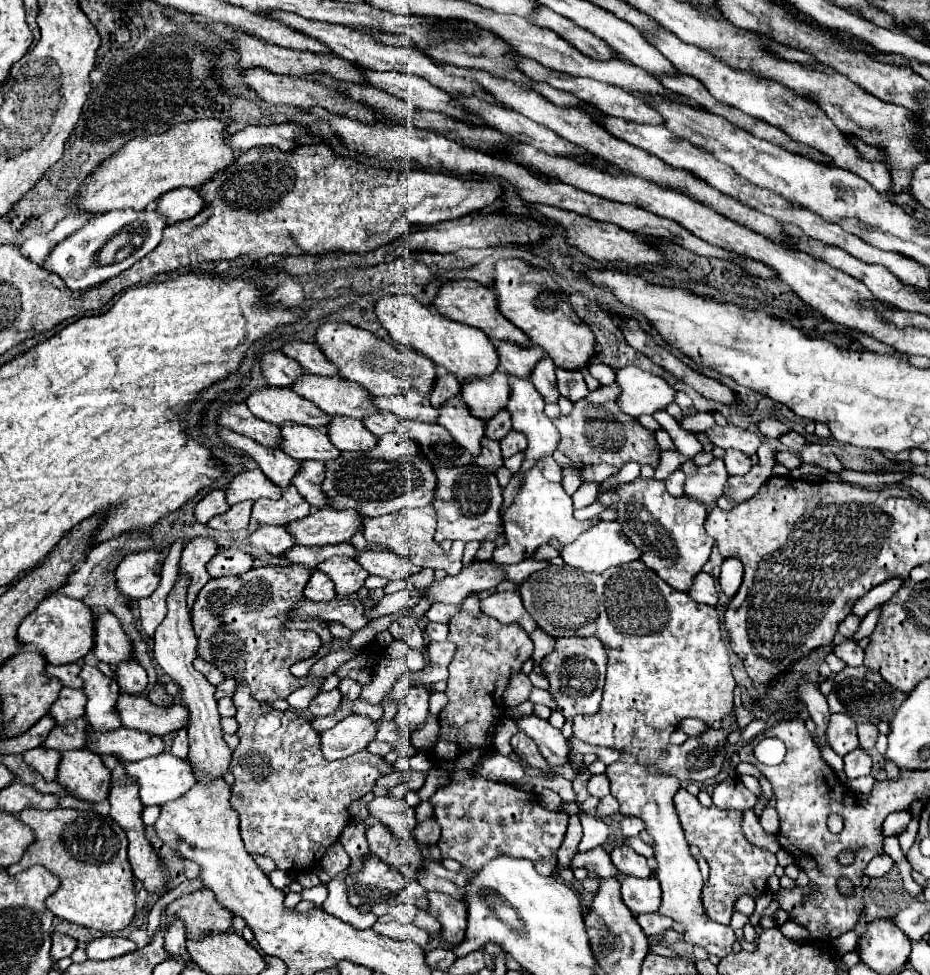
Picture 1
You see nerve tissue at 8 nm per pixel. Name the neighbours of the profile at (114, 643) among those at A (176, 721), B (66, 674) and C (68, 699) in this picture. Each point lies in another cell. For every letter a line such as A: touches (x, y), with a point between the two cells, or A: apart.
A: apart
B: apart
C: apart

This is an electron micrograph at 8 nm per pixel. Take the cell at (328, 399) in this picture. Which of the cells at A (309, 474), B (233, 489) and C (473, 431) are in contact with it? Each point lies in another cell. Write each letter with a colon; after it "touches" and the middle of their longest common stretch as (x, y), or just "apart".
A: apart
B: apart
C: apart

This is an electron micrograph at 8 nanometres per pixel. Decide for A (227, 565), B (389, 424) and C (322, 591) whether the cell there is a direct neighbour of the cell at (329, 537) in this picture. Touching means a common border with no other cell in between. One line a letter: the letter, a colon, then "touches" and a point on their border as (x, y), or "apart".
A: apart
B: apart
C: apart

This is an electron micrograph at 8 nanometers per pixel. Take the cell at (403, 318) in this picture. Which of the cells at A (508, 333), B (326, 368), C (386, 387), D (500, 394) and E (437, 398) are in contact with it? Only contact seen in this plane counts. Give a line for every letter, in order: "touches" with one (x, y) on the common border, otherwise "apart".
A: touches (461, 322)
B: apart
C: touches (427, 357)
D: touches (479, 377)
E: touches (451, 373)

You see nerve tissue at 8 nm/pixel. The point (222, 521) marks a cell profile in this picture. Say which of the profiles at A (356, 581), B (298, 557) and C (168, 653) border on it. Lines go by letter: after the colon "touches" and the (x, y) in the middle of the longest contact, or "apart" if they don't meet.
A: apart
B: apart
C: apart

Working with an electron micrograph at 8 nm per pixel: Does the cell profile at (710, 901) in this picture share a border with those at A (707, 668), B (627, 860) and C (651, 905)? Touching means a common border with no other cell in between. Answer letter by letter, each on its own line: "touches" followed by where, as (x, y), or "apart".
A: touches (678, 817)
B: apart
C: apart

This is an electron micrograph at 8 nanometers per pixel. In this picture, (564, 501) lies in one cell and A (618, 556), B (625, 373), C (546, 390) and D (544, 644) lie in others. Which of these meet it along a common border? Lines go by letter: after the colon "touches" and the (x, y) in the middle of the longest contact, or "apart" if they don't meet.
A: touches (578, 535)
B: apart
C: apart
D: apart

